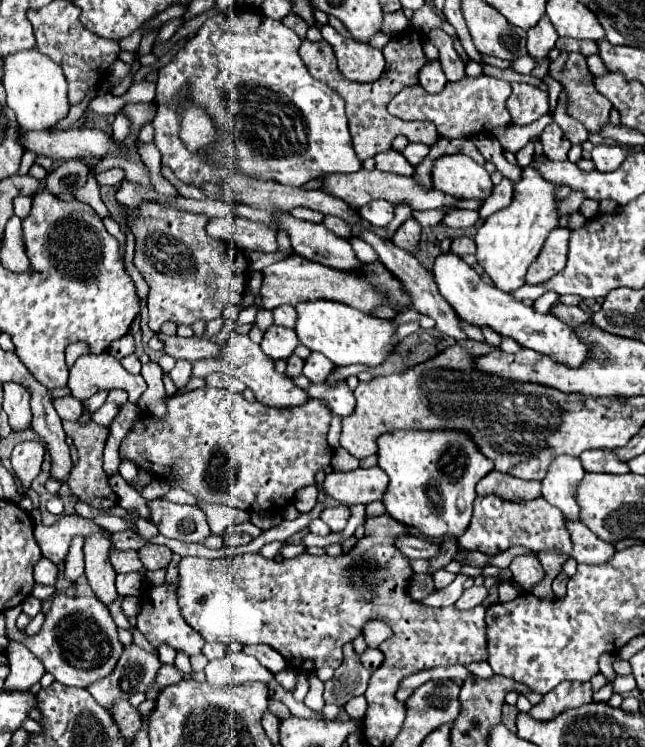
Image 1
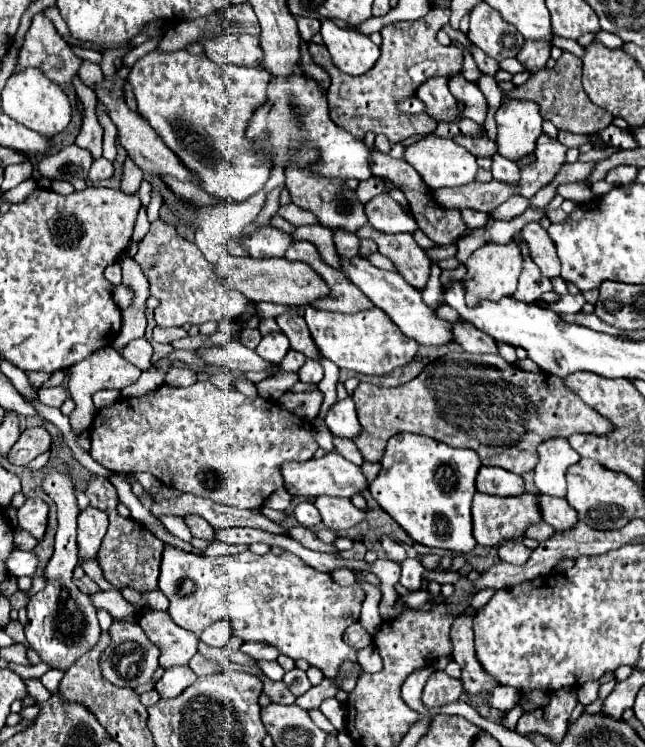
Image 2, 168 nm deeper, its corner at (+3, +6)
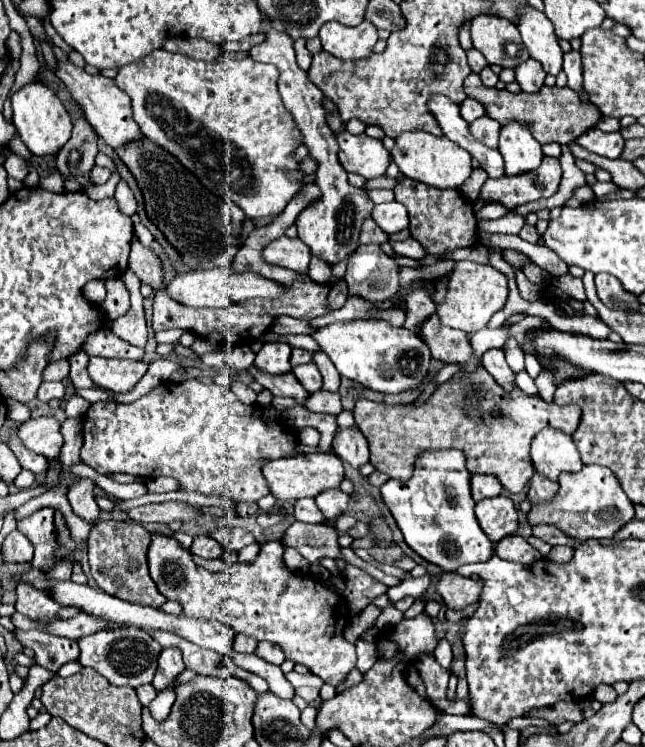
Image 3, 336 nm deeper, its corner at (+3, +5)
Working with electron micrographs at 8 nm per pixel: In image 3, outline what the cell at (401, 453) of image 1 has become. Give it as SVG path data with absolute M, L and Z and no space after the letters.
M442 449L420 453L414 463L414 475L406 483L388 479L382 487L382 499L396 519L404 541L420 557L436 563L444 571L454 571L466 563L480 563L492 557L492 543L474 517L474 499L470 493L466 455L460 449Z

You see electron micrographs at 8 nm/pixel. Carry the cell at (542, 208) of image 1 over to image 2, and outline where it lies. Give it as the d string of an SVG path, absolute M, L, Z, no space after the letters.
M510 242L506 246L498 246L498 244L486 244L482 248L478 248L476 252L472 252L472 256L466 260L466 276L462 280L464 288L466 288L466 300L468 306L478 304L480 300L500 300L504 296L512 296L516 286L518 286L518 276L522 272L522 254L520 248L516 246L516 242Z

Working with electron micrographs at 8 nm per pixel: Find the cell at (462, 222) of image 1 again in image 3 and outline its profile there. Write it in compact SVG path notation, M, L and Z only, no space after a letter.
M488 203L488 205L480 207L474 215L476 215L478 221L480 221L480 219L498 219L498 217L506 215L506 211L508 211L508 209L504 209L502 205L492 205L492 203Z

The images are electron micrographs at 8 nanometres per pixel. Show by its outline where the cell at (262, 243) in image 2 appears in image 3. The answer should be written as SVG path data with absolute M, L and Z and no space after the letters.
M282 235L262 249L262 257L264 257L264 261L268 261L272 265L280 265L280 267L288 267L288 269L306 273L312 253L310 253L308 245L304 245L304 241L300 241L298 237L290 239L290 237Z

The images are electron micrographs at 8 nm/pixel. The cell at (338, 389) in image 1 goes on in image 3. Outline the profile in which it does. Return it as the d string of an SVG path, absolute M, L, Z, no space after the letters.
M356 425L336 429L334 441L332 441L332 451L342 461L350 463L354 469L368 463L368 441Z

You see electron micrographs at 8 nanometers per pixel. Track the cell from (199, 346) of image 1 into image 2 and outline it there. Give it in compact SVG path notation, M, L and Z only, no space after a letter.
M238 340L222 344L222 346L214 346L208 350L200 350L198 356L202 356L208 364L222 364L230 370L256 370L256 372L268 372L268 374L280 374L284 372L280 366L268 364L268 360L260 358L254 350L246 348L244 344L240 344Z

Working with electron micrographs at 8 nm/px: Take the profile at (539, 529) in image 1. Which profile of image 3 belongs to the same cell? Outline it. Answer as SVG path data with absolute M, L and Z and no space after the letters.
M498 495L476 503L476 519L492 543L498 543L518 529L518 511L508 495Z

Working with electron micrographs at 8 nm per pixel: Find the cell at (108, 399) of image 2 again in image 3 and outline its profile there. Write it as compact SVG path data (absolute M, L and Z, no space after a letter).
M80 351L80 353L74 353L68 361L70 361L70 379L72 379L74 389L76 391L78 389L94 389L94 383L92 383L92 379L86 373L88 355L84 351Z

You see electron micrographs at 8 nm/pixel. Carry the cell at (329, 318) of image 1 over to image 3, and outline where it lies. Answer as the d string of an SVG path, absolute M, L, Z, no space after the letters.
M380 319L340 321L320 327L312 333L314 341L332 359L338 373L368 389L382 393L400 393L416 387L428 373L430 357L424 341L406 327L394 327Z

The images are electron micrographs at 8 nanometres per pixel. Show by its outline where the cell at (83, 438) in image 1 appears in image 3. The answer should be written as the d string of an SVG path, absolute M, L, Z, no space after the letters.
M102 521L94 525L88 537L88 559L92 577L98 583L98 587L130 603L160 607L166 601L166 597L160 595L148 573L148 543L150 531L136 521Z

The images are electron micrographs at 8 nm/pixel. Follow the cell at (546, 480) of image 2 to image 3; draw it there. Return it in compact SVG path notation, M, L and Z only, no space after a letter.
M544 429L532 439L532 461L536 471L550 481L558 481L562 471L582 469L574 441L556 429Z

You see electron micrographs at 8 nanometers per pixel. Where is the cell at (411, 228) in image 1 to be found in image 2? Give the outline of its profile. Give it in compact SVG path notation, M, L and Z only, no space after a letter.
M364 224L356 232L356 236L360 240L362 238L374 240L378 244L378 252L394 262L400 276L404 276L404 280L408 284L412 284L414 288L424 290L426 280L430 276L430 264L432 262L428 260L426 252L416 244L412 234L408 234L408 232L384 234L384 232L376 232L370 224Z

